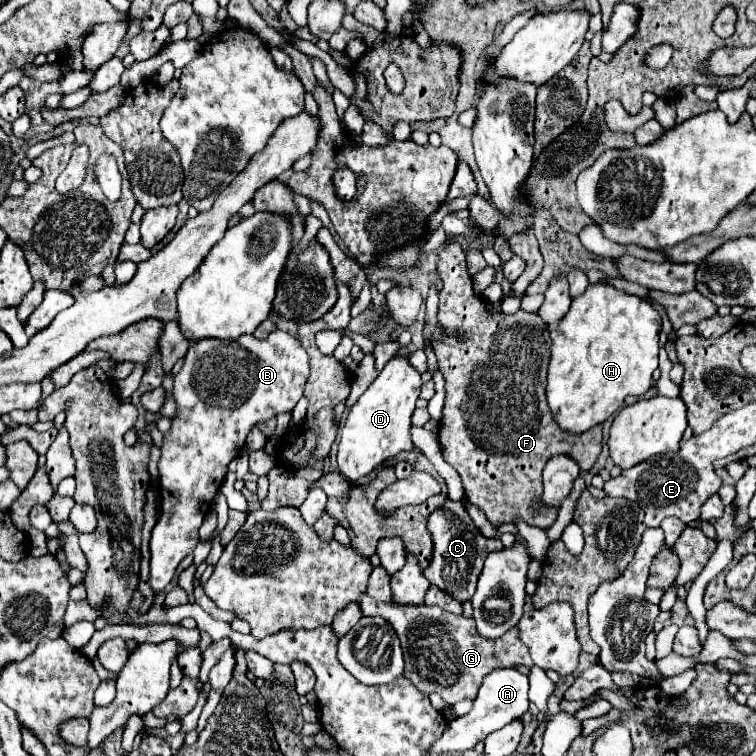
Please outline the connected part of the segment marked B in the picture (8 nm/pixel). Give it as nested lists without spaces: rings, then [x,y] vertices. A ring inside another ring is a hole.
[[[273,331],[267,339],[255,339],[253,335],[241,335],[237,341],[221,341],[221,339],[201,339],[201,341],[195,341],[191,343],[187,355],[185,355],[185,363],[181,367],[181,371],[175,375],[175,389],[173,389],[173,397],[175,397],[175,403],[177,403],[177,413],[173,417],[173,425],[169,429],[169,433],[163,435],[163,447],[161,447],[161,459],[159,459],[159,485],[163,487],[163,493],[161,493],[161,515],[157,519],[157,525],[153,527],[153,533],[151,533],[151,587],[153,591],[163,591],[163,587],[173,579],[175,575],[175,569],[177,565],[181,563],[181,559],[185,559],[187,555],[193,553],[195,545],[199,543],[199,527],[203,523],[203,517],[205,513],[211,509],[211,501],[215,497],[215,493],[221,489],[221,481],[227,473],[227,463],[231,459],[235,459],[243,449],[245,449],[245,437],[247,433],[251,431],[253,425],[257,425],[259,421],[267,421],[269,417],[273,415],[279,415],[283,411],[291,411],[297,401],[303,397],[303,387],[307,383],[307,377],[309,377],[309,357],[305,353],[305,349],[301,347],[301,343],[291,337],[289,333],[285,331]]]

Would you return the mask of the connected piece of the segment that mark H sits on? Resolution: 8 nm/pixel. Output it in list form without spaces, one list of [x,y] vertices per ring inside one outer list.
[[[555,275],[545,291],[545,303],[539,315],[549,325],[563,317],[557,327],[551,329],[553,343],[547,375],[549,409],[561,429],[583,433],[613,415],[627,395],[643,395],[649,391],[653,371],[659,365],[657,341],[661,315],[647,301],[615,289],[609,283],[595,283],[571,303],[567,277]]]

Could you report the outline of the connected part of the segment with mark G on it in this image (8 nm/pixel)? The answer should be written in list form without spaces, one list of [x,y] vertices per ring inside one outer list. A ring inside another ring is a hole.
[[[367,593],[359,595],[359,605],[363,615],[381,615],[397,631],[405,657],[403,677],[425,695],[439,693],[447,705],[461,699],[475,699],[475,687],[481,687],[483,677],[497,667],[533,667],[529,651],[519,639],[517,627],[511,627],[499,639],[487,639],[477,633],[473,617],[455,615],[437,605],[401,605],[395,601],[383,603],[375,601]]]

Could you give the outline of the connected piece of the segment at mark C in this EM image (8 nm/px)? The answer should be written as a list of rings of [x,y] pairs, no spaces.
[[[445,499],[441,509],[435,509],[427,519],[427,529],[433,537],[433,555],[429,559],[429,565],[425,567],[425,577],[433,583],[445,589],[449,595],[457,597],[461,603],[469,601],[477,587],[477,577],[481,575],[483,561],[487,553],[503,549],[503,543],[499,539],[487,539],[481,535],[481,531],[475,527],[471,515],[467,513],[467,507],[461,501]]]

